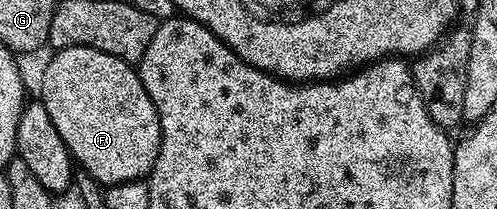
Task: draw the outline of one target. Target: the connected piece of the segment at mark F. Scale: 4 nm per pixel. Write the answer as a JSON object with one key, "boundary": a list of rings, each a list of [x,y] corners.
{"boundary":[[[63,47],[53,54],[50,64],[42,71],[40,102],[48,109],[48,117],[56,125],[58,136],[66,142],[73,162],[75,159],[85,174],[103,185],[145,180],[156,165],[162,130],[156,105],[152,105],[152,97],[148,97],[137,70],[117,55],[94,47]]]}

